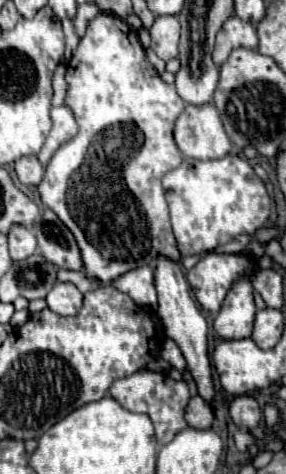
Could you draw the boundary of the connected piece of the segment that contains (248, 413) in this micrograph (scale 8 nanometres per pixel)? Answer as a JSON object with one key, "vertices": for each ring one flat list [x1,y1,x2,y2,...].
{"vertices":[[238,396,230,404,230,418,240,430,254,430,262,420,262,410,252,396]]}

